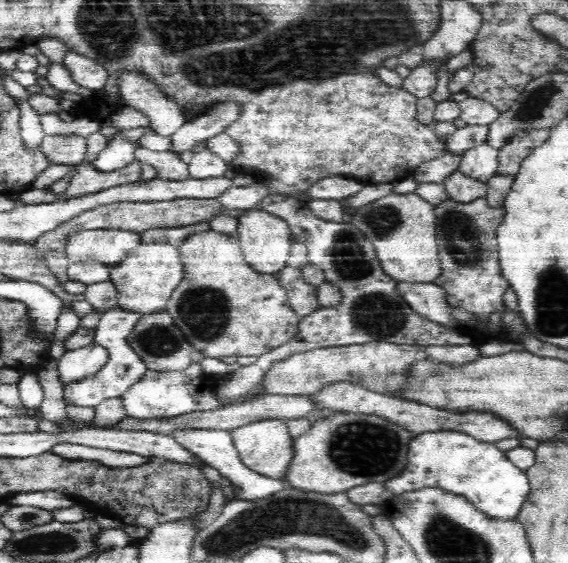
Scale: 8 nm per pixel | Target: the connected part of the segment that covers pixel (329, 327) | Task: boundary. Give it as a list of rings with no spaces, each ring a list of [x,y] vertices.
[[[269,194],[259,202],[259,210],[284,220],[290,226],[292,237],[297,243],[304,244],[308,252],[308,259],[311,265],[323,271],[324,282],[331,284],[340,292],[340,299],[336,305],[319,305],[311,312],[300,317],[299,332],[294,341],[287,345],[279,346],[259,356],[257,361],[251,365],[241,366],[237,371],[231,373],[227,379],[221,380],[221,393],[227,397],[238,397],[251,385],[259,383],[265,378],[265,374],[275,362],[279,362],[289,355],[300,352],[307,352],[319,347],[362,345],[369,343],[405,343],[408,345],[421,346],[467,346],[476,344],[476,341],[469,336],[449,330],[446,326],[440,325],[423,318],[423,315],[415,311],[405,300],[403,294],[399,293],[398,281],[391,278],[381,268],[379,259],[371,241],[351,223],[331,222],[315,216],[307,204],[288,198],[282,195]]]

